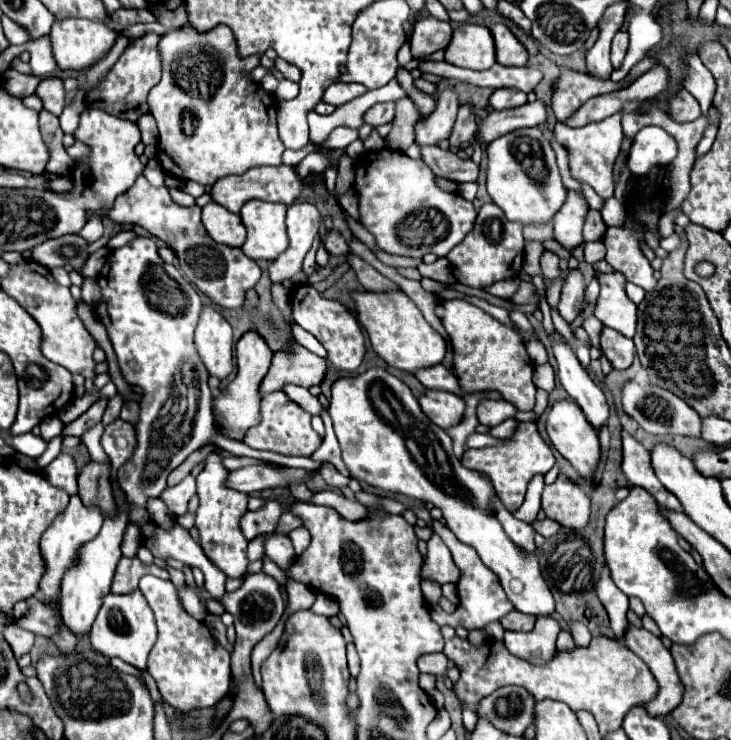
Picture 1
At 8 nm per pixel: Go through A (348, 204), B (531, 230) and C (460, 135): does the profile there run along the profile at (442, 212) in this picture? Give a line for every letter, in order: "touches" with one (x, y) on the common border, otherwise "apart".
A: touches (357, 204)
B: apart
C: apart

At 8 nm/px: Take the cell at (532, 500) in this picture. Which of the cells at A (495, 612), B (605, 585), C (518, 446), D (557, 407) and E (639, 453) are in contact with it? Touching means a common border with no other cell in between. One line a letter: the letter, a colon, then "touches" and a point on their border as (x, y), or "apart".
A: apart
B: apart
C: touches (526, 491)
D: apart
E: apart

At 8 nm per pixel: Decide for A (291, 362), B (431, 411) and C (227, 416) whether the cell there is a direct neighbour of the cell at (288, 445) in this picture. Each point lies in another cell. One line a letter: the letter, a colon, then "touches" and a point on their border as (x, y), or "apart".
A: touches (271, 392)
B: apart
C: touches (260, 419)

